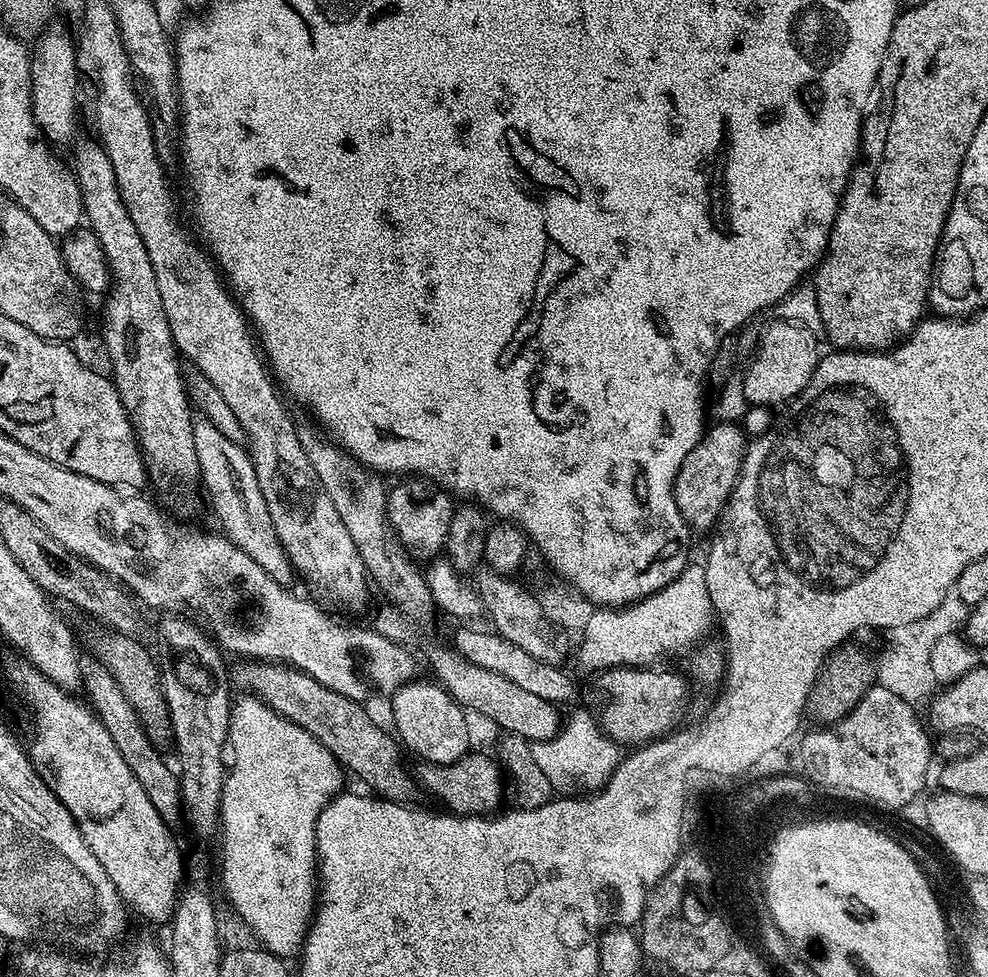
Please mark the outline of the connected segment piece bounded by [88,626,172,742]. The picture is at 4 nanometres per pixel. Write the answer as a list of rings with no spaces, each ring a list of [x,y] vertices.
[[[103,626],[95,629],[97,632],[89,638],[91,655],[110,672],[114,682],[120,684],[126,702],[136,712],[136,717],[143,724],[145,732],[153,742],[167,741],[172,735],[172,725],[168,722],[168,707],[164,697],[161,669],[156,669],[152,656],[131,636],[123,636],[121,632],[113,632]]]

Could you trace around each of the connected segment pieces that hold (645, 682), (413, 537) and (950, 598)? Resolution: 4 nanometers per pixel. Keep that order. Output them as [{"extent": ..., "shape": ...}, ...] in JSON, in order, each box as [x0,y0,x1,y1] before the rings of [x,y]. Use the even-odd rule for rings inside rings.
[{"extent":[595,666,686,746],"shape":[[[652,666],[608,668],[595,677],[604,695],[600,714],[598,710],[600,727],[620,746],[644,746],[663,737],[682,712],[686,690],[683,678],[676,672],[655,672],[654,669]]]},{"extent":[386,478,454,562],"shape":[[[404,478],[393,484],[396,485],[388,488],[386,514],[388,525],[396,532],[400,545],[416,562],[428,562],[439,557],[448,543],[448,527],[454,511],[453,497],[423,478]]]},{"extent":[876,591,971,704],"shape":[[[951,591],[926,618],[887,629],[884,634],[887,646],[878,656],[876,684],[911,704],[918,704],[925,697],[925,700],[931,697],[938,684],[930,665],[932,647],[942,636],[959,631],[970,612],[971,605]]]}]

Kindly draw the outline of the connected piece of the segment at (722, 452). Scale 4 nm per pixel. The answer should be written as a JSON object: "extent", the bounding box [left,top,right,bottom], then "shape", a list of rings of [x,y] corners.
{"extent":[672,423,746,529],"shape":[[[713,423],[700,437],[700,441],[686,454],[682,466],[676,471],[672,493],[676,504],[689,525],[711,529],[720,519],[720,513],[727,504],[732,485],[744,461],[746,433],[739,423]]]}

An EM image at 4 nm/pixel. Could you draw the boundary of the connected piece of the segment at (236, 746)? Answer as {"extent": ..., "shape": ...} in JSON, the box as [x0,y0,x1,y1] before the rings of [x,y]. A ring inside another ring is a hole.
{"extent":[219,694,345,958],"shape":[[[244,694],[239,697],[232,705],[232,717],[228,723],[228,743],[230,749],[230,767],[227,769],[224,778],[224,789],[222,790],[222,802],[220,803],[220,822],[219,827],[224,832],[224,892],[228,895],[228,900],[232,903],[234,911],[240,915],[240,920],[257,936],[259,943],[268,951],[273,952],[281,958],[288,958],[292,951],[303,945],[304,937],[310,931],[310,925],[314,915],[314,905],[318,900],[318,865],[316,862],[316,819],[322,814],[322,810],[328,801],[341,795],[344,784],[345,773],[342,771],[340,764],[302,726],[282,718],[274,710],[267,708],[260,700],[251,694]]]}

